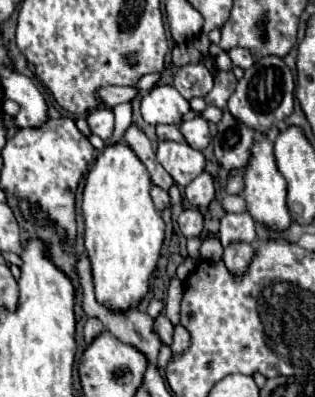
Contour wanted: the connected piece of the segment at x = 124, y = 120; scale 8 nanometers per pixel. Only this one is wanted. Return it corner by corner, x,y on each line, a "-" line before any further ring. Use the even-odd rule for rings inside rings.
119,104
113,108
115,114
115,132
109,140
109,144
117,144
123,140
127,128
131,126
131,104

